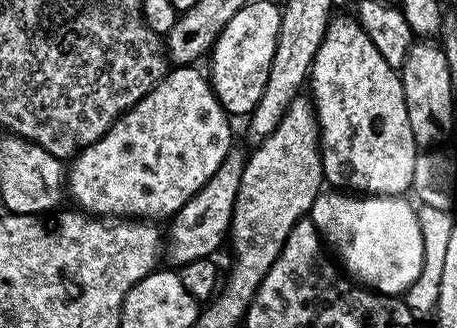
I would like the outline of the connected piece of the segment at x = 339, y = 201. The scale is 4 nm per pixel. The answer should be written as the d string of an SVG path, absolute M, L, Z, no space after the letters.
M323 191L315 199L308 217L317 227L323 242L338 252L341 268L357 284L373 289L375 293L402 295L408 287L412 287L412 283L416 283L416 275L420 275L420 267L424 263L424 239L420 239L418 214L415 206L410 206L406 200L405 196L371 197L351 195L346 191Z

